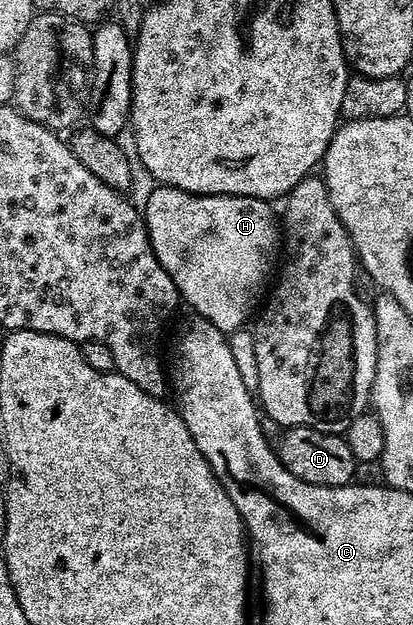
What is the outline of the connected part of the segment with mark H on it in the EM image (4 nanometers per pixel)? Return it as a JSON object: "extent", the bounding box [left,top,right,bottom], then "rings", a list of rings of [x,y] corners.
{"extent":[144,185,284,333],"rings":[[[161,185],[155,189],[144,208],[144,220],[159,263],[168,270],[183,300],[191,303],[199,318],[212,322],[222,332],[232,333],[259,312],[264,303],[261,299],[267,296],[266,287],[274,271],[274,260],[278,253],[280,257],[280,246],[284,241],[279,214],[277,217],[273,213],[269,202],[254,197],[204,197]]]}

